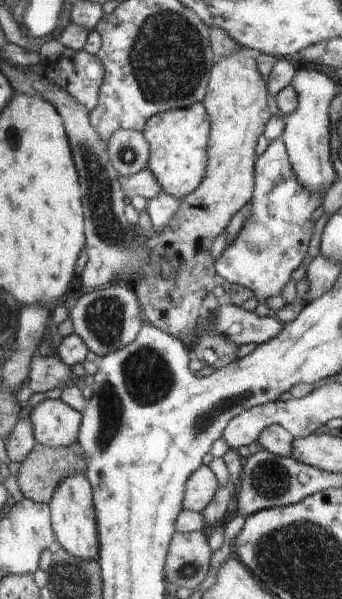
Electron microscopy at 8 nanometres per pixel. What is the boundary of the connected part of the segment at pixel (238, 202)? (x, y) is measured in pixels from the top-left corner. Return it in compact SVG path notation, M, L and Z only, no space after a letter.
M241 46L239 51L214 61L202 102L210 119L203 181L181 200L179 209L174 212L175 217L162 228L162 232L153 235L150 272L131 285L139 299L144 321L177 339L186 348L189 345L187 339L196 332L197 319L204 311L199 302L219 283L214 257L211 256L213 242L253 198L255 148L272 117L268 107L267 83L257 69L257 54Z

